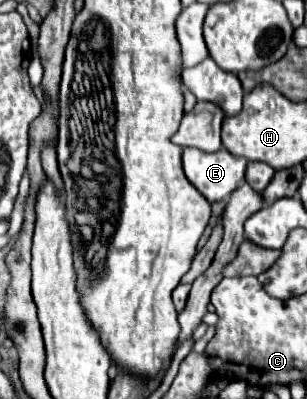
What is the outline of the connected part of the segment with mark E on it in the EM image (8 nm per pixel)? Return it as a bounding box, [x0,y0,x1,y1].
[182,149,248,201]

